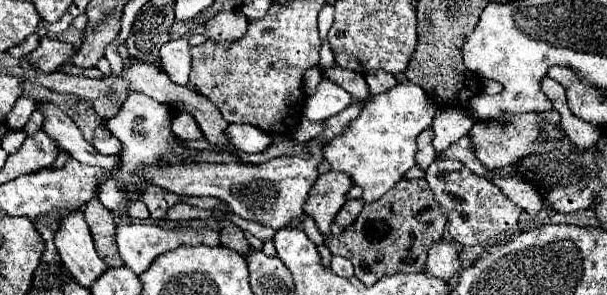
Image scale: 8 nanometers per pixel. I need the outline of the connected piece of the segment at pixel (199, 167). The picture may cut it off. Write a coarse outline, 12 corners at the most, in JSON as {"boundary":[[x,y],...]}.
{"boundary":[[352,101],[308,141],[262,165],[146,169],[178,195],[218,197],[278,231],[304,215],[322,149],[358,117]]}

